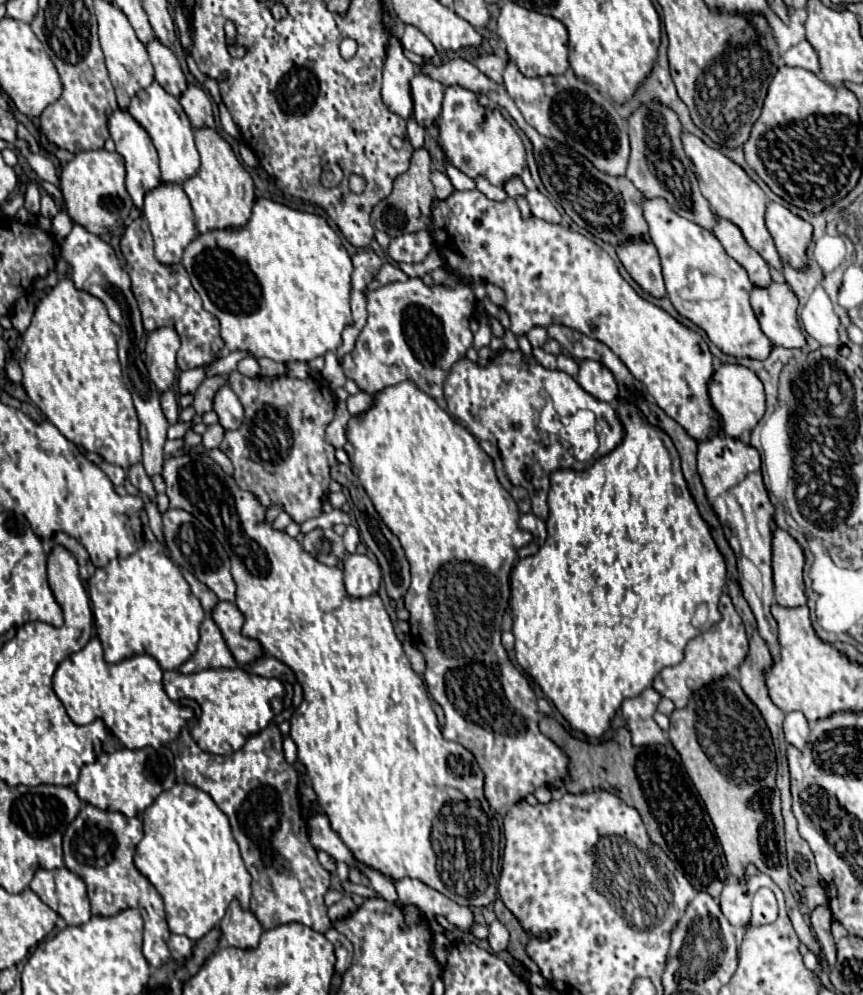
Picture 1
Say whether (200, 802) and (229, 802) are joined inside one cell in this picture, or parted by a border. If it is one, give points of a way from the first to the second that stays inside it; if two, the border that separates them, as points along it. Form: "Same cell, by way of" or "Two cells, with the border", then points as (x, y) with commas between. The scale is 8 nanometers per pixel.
Two cells, with the border (176, 783), (184, 782), (200, 788), (203, 792), (209, 794), (215, 801), (215, 804), (227, 815), (233, 838), (239, 845), (245, 868), (252, 879)

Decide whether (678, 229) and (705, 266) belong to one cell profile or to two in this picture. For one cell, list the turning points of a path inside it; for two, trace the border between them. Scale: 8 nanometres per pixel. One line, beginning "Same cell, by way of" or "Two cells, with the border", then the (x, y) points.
Same cell, by way of (689, 248)

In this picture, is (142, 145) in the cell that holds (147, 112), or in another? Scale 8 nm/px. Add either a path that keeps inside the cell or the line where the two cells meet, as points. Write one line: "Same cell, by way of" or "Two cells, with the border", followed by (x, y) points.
Two cells, with the border (129, 111), (130, 115), (147, 131), (157, 149), (162, 183)

